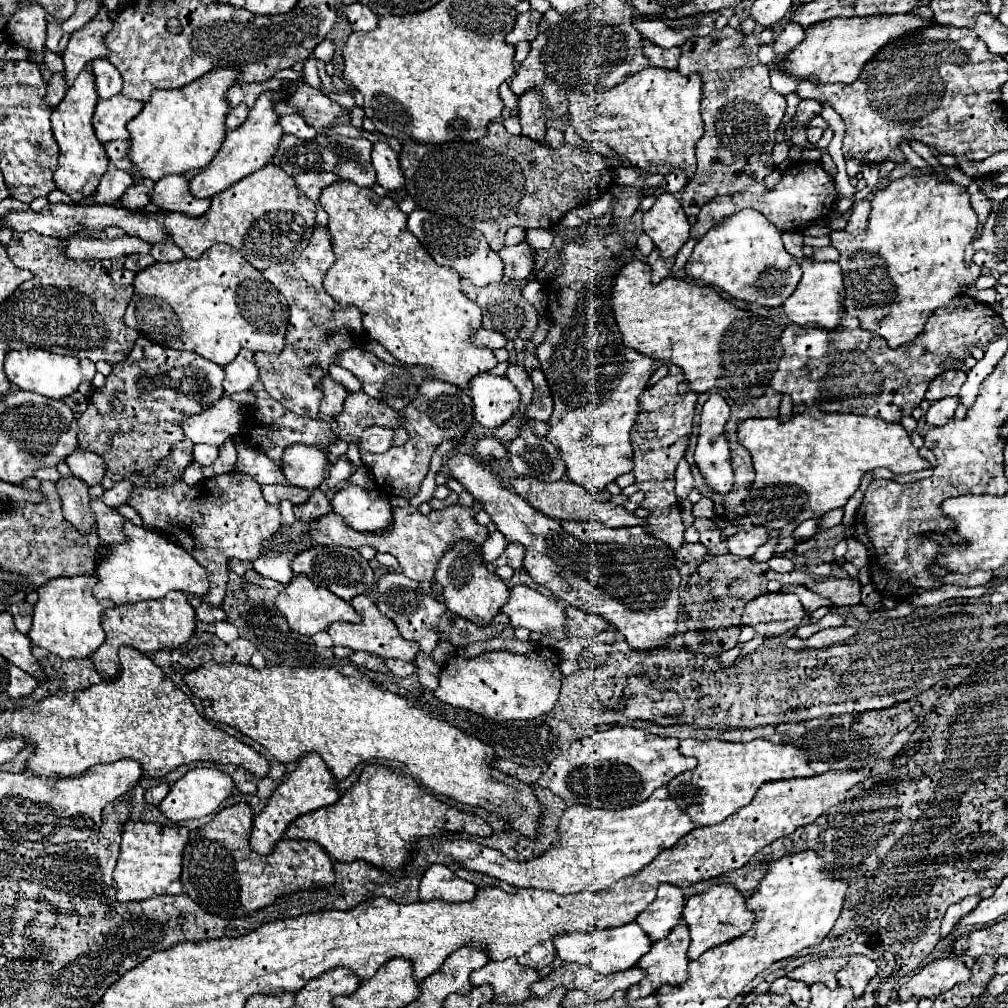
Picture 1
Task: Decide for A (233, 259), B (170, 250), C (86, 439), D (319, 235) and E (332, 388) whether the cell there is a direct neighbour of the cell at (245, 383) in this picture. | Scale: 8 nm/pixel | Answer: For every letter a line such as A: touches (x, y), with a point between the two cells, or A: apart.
A: touches (237, 354)
B: apart
C: touches (224, 373)
D: touches (256, 366)
E: apart

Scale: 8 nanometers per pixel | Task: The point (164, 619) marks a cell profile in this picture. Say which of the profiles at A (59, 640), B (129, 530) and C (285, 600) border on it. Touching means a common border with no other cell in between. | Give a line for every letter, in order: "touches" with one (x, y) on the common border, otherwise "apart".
A: touches (103, 630)
B: touches (154, 598)
C: apart

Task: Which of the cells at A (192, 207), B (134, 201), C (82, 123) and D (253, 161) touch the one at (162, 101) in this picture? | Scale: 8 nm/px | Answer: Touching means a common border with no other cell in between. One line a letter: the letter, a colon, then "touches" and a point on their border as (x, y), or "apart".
A: touches (167, 175)
B: touches (147, 178)
C: apart
D: touches (218, 150)

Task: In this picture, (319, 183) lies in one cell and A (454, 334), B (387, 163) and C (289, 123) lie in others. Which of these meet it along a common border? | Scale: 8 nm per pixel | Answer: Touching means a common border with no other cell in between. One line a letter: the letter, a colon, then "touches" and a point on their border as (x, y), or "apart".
A: touches (325, 187)
B: apart
C: apart

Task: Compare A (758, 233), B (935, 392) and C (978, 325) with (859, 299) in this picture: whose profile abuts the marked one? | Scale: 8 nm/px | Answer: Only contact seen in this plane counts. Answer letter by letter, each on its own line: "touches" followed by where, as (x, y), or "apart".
A: apart
B: apart
C: touches (900, 344)

